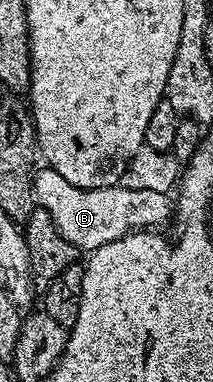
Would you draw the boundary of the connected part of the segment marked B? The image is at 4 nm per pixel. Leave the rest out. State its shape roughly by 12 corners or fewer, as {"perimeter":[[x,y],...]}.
{"perimeter":[[39,169],[35,203],[92,252],[172,218],[171,199],[121,184],[89,190]]}

